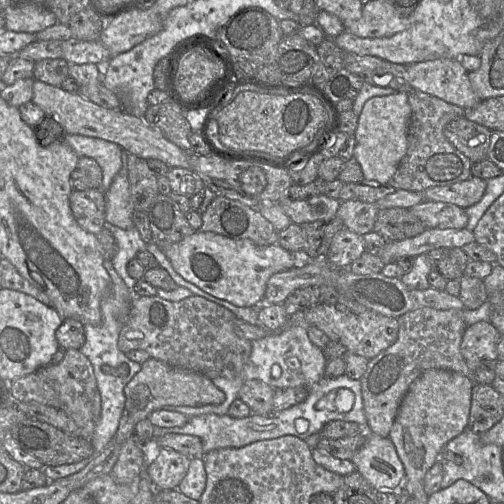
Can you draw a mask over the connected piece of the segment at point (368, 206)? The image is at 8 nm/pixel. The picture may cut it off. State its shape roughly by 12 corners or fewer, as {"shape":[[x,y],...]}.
{"shape":[[341,201],[336,216],[363,236],[373,231],[375,204]]}

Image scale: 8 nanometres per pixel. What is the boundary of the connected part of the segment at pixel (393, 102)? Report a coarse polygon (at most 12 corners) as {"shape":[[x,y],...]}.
{"shape":[[408,93],[367,100],[354,136],[364,178],[388,184],[408,148]]}

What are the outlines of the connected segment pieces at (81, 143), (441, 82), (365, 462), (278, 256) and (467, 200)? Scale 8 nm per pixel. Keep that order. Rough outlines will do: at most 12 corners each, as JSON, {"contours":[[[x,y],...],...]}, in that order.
{"contours":[[[66,135],[76,155],[94,159],[106,192],[122,168],[122,148],[83,135]],[[460,59],[406,65],[414,90],[468,108],[481,99]],[[366,432],[351,461],[375,491],[396,491],[405,469],[388,437]],[[194,231],[165,255],[186,281],[252,307],[301,255]],[[471,176],[427,188],[425,201],[466,209],[482,199],[487,180]]]}

